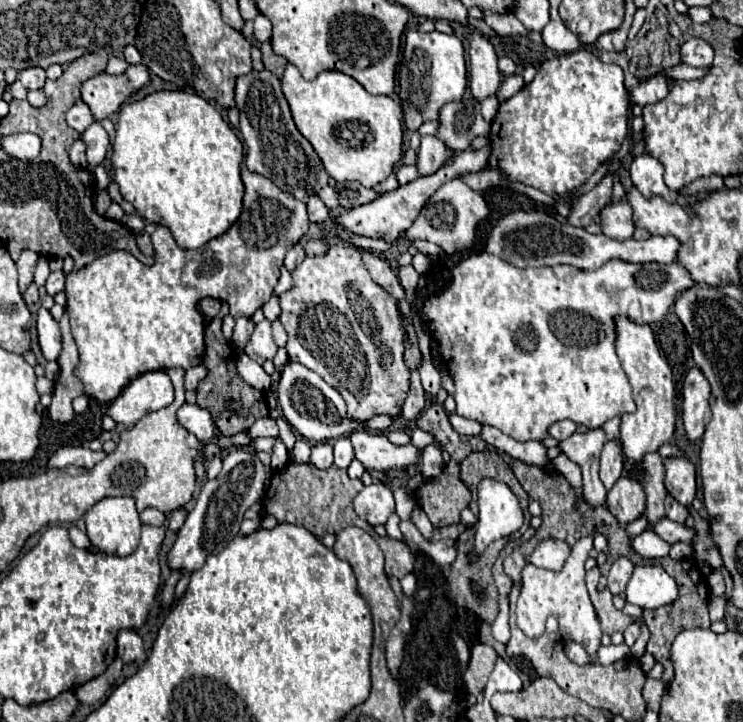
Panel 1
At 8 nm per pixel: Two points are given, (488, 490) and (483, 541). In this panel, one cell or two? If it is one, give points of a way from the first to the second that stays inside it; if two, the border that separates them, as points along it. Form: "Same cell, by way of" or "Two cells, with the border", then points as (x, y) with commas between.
Same cell, by way of (498, 516)

